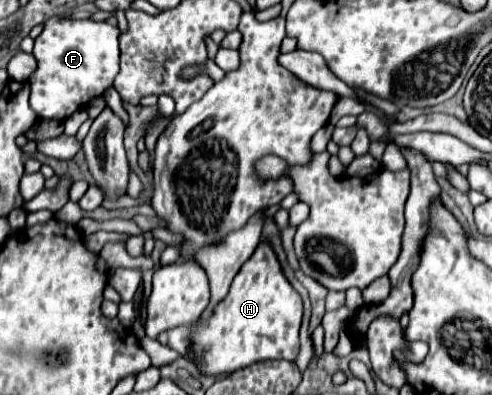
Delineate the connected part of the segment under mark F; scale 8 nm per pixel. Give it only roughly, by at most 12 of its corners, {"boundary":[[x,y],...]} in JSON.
{"boundary":[[52,17],[30,107],[64,121],[118,75],[120,31]]}

